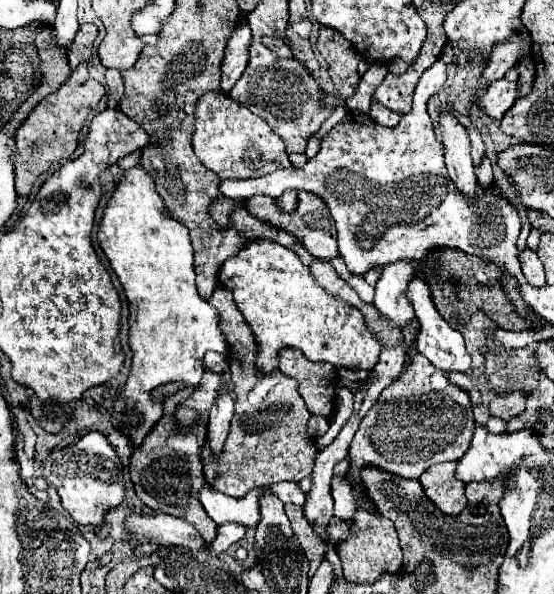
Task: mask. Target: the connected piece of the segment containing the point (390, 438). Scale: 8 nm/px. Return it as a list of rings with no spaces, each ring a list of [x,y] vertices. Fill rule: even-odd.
[[[409,346],[405,354],[411,358],[409,366],[391,386],[387,386],[379,394],[379,400],[361,420],[349,452],[347,474],[355,478],[355,484],[351,484],[355,496],[355,508],[367,510],[371,514],[379,514],[379,512],[361,480],[361,470],[365,466],[379,468],[399,478],[417,480],[433,464],[463,458],[475,432],[473,408],[467,392],[451,382],[441,392],[433,390],[431,374],[437,372],[437,368],[433,368],[431,362],[423,354],[419,354],[415,346]]]

